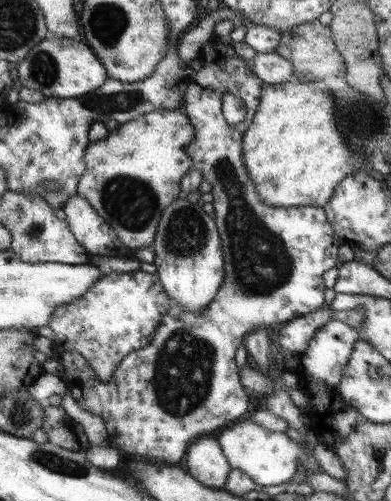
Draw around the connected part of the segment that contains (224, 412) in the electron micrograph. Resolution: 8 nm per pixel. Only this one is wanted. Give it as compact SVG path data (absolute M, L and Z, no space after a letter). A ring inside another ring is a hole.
M215 34L210 37L209 41L202 45L201 54L198 56L198 59L201 61L201 68L195 72L195 86L188 86L187 92L184 93L182 108L187 112L188 118L192 124L194 124L196 130L195 137L192 139L191 144L187 146L187 153L191 155L193 168L197 168L198 172L203 174L203 179L211 184L209 198L211 199L211 203L214 205L216 211L216 226L218 226L220 230L224 259L226 259L226 278L224 278L224 282L219 289L219 294L217 294L215 300L213 300L209 306L205 306L203 310L197 310L197 312L188 312L176 304L171 306L170 311L162 318L162 324L160 324L155 337L152 338L151 344L144 349L128 353L127 356L123 358L123 362L117 366L111 381L106 382L106 384L102 384L101 380L93 371L91 363L89 363L78 351L65 350L57 353L57 359L59 363L62 364L62 370L64 370L61 379L64 380L66 386L68 386L67 391L73 396L80 408L84 408L86 412L92 412L92 414L102 416L106 425L110 445L116 448L121 448L128 452L128 454L136 454L142 456L142 458L150 458L152 461L166 462L169 465L178 465L178 462L182 460L182 456L187 453L186 448L189 448L188 444L194 442L200 434L210 435L210 432L214 432L214 430L222 430L222 428L226 428L228 424L232 424L234 420L238 420L242 414L246 414L250 402L248 402L248 394L246 394L246 390L244 390L244 387L240 384L238 364L234 362L234 354L236 354L238 346L242 346L242 340L245 340L244 336L248 334L248 330L256 330L256 328L260 328L260 326L269 326L272 324L280 324L285 321L291 321L294 317L314 313L318 308L322 308L322 306L324 306L324 282L322 282L322 274L324 274L326 270L330 270L330 268L336 268L336 264L338 264L338 246L340 246L340 244L345 244L344 241L342 241L342 238L335 234L335 230L331 226L330 220L327 219L327 214L322 207L296 206L295 208L276 208L266 206L260 201L260 196L256 192L255 186L250 180L244 166L243 141L241 136L251 125L255 113L258 112L263 80L255 72L251 73L252 66L249 61L239 57L228 43L221 41ZM225 92L240 96L243 103L246 105L247 113L245 119L242 122L239 122L239 124L228 124L222 115L221 98L222 94Z

